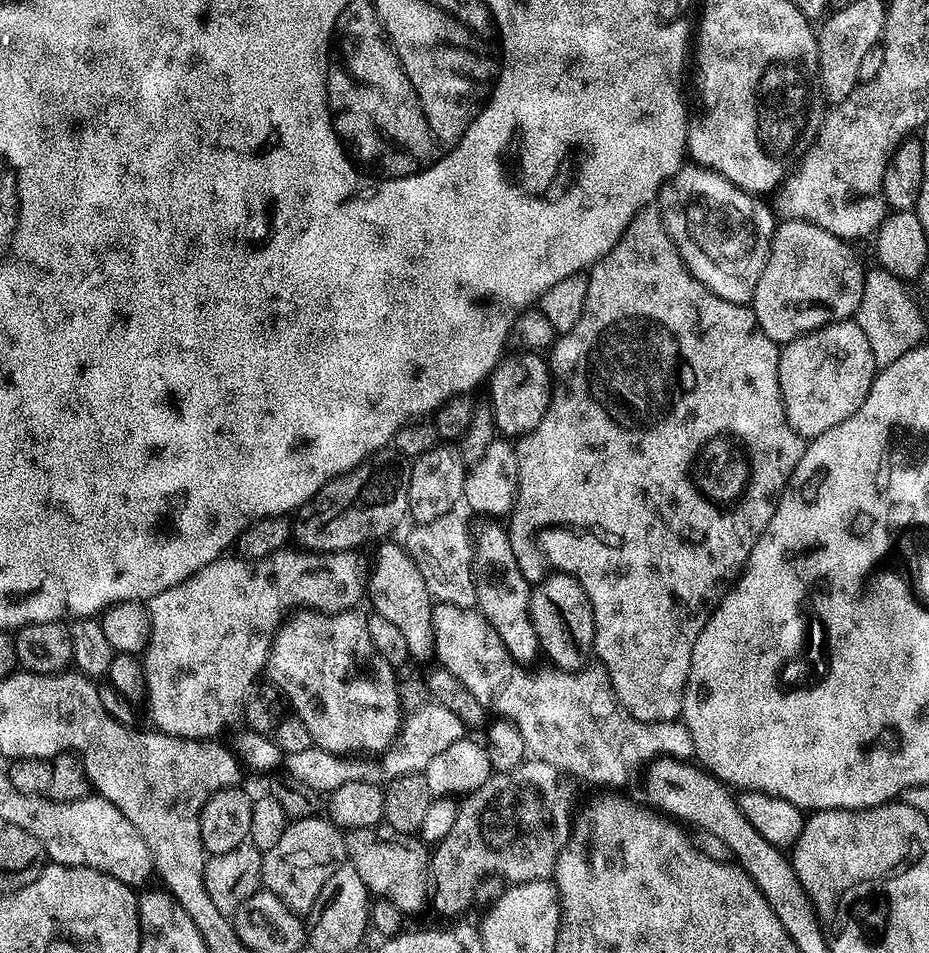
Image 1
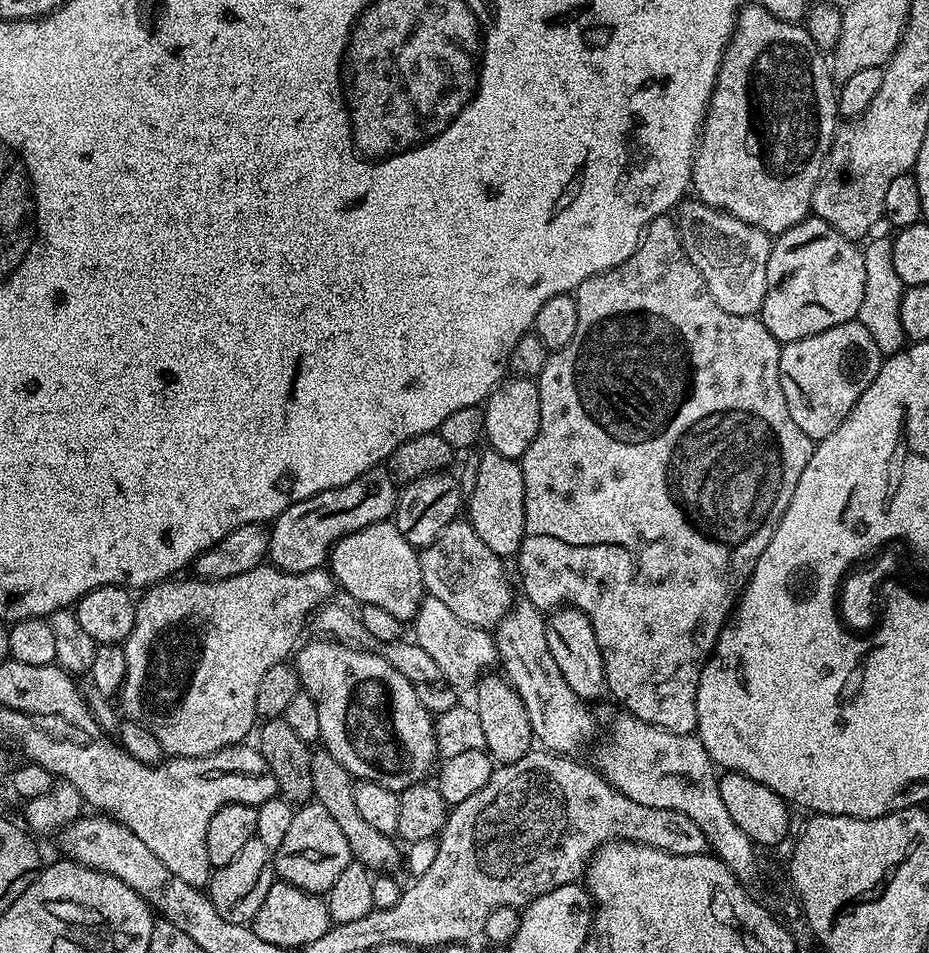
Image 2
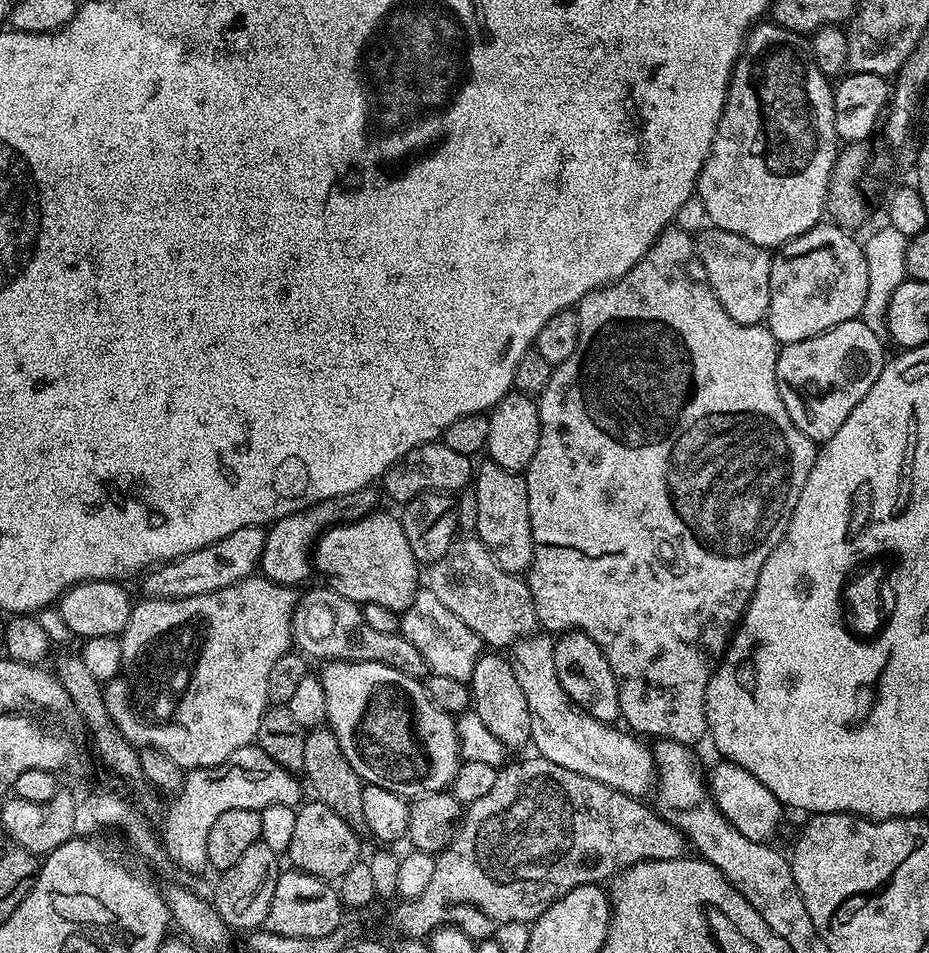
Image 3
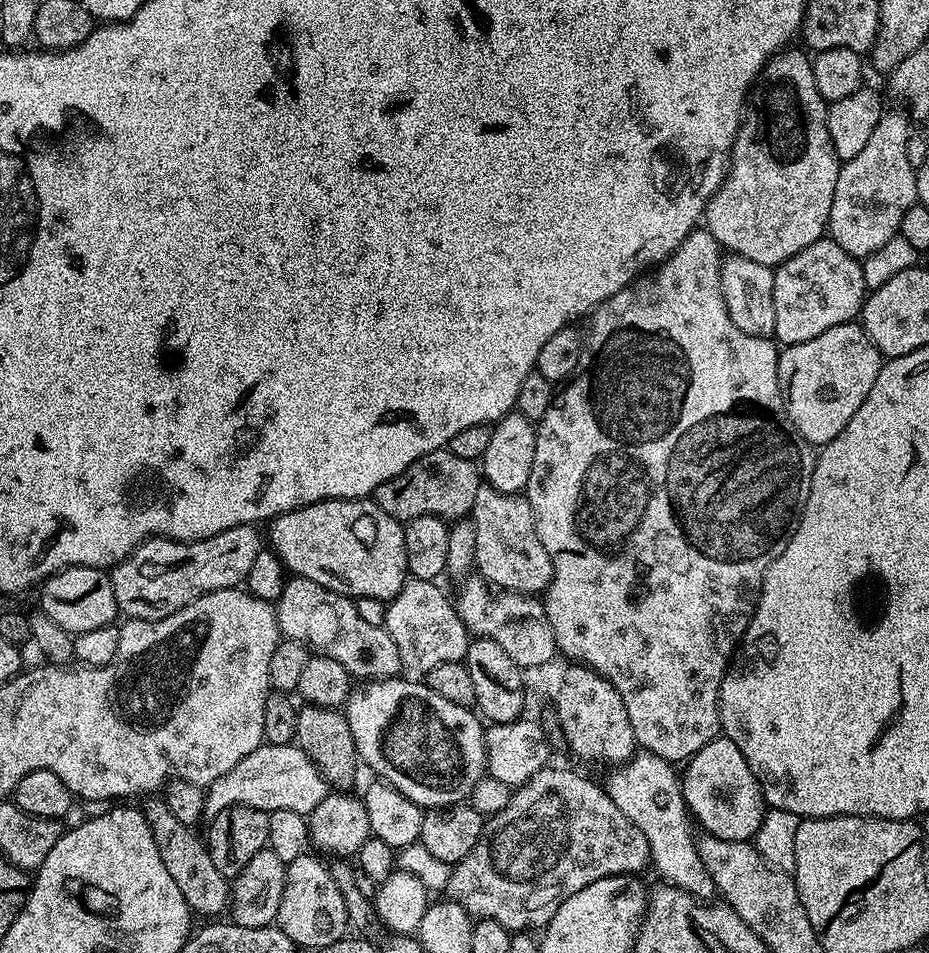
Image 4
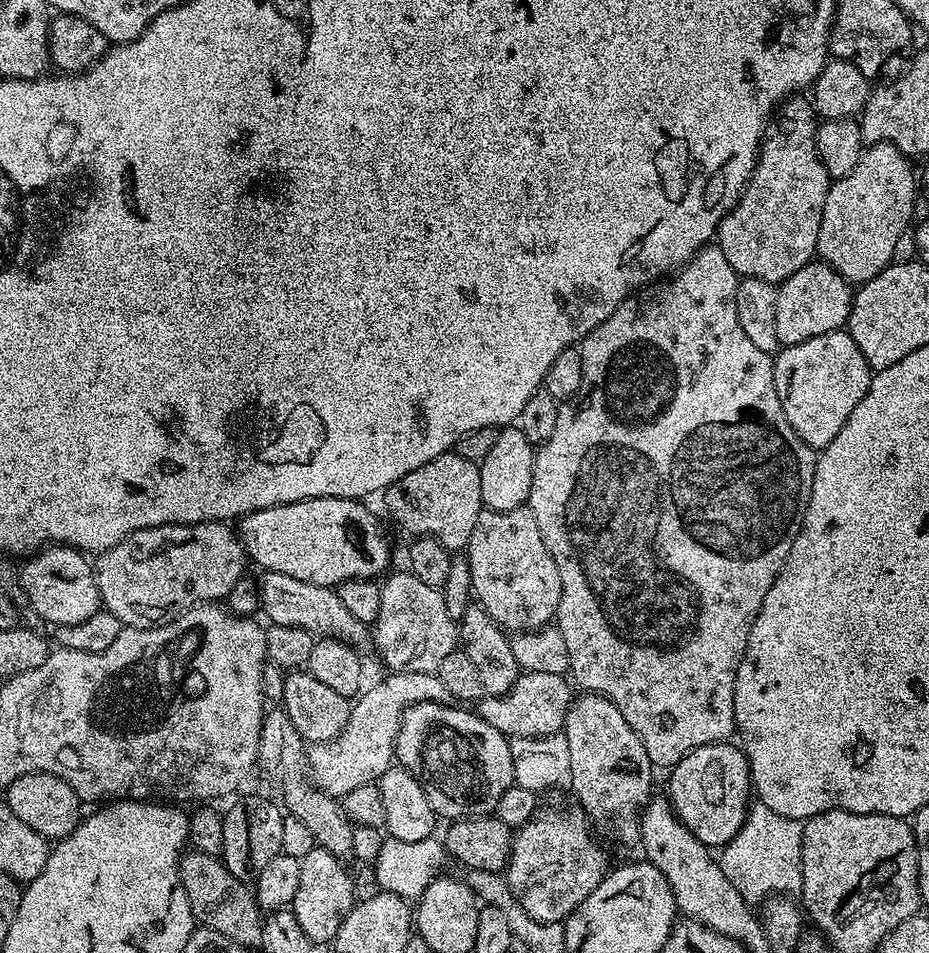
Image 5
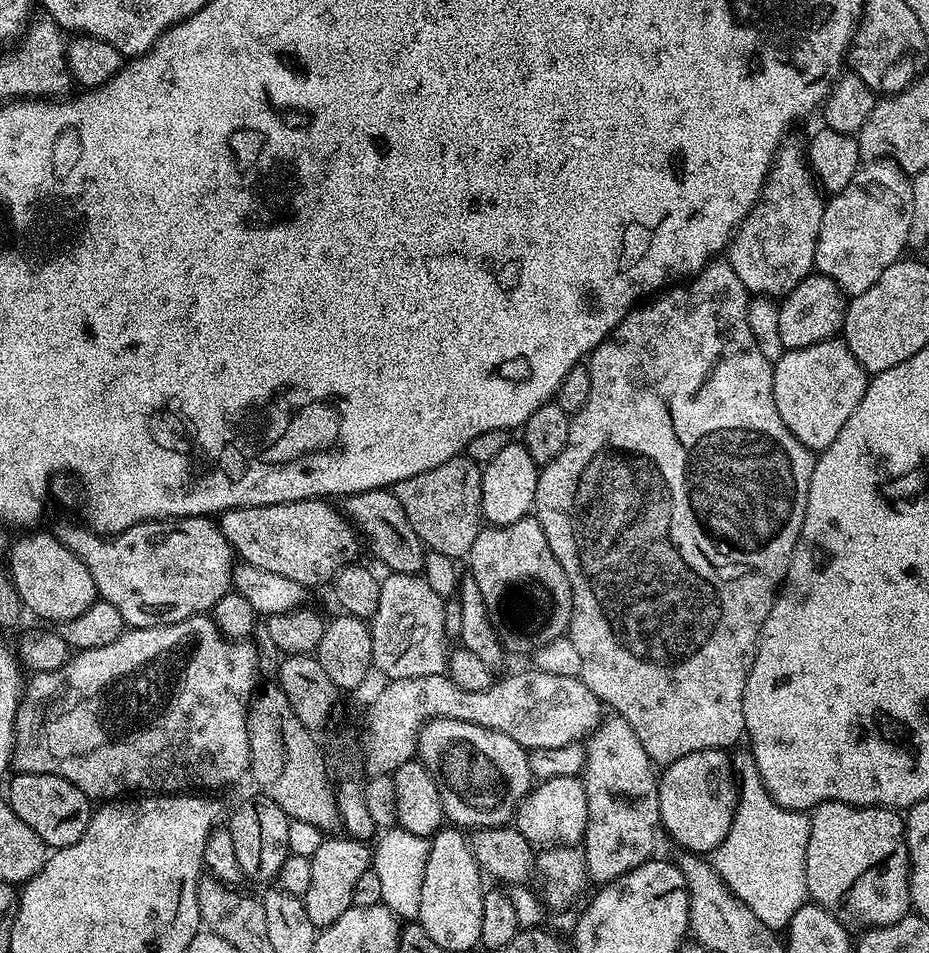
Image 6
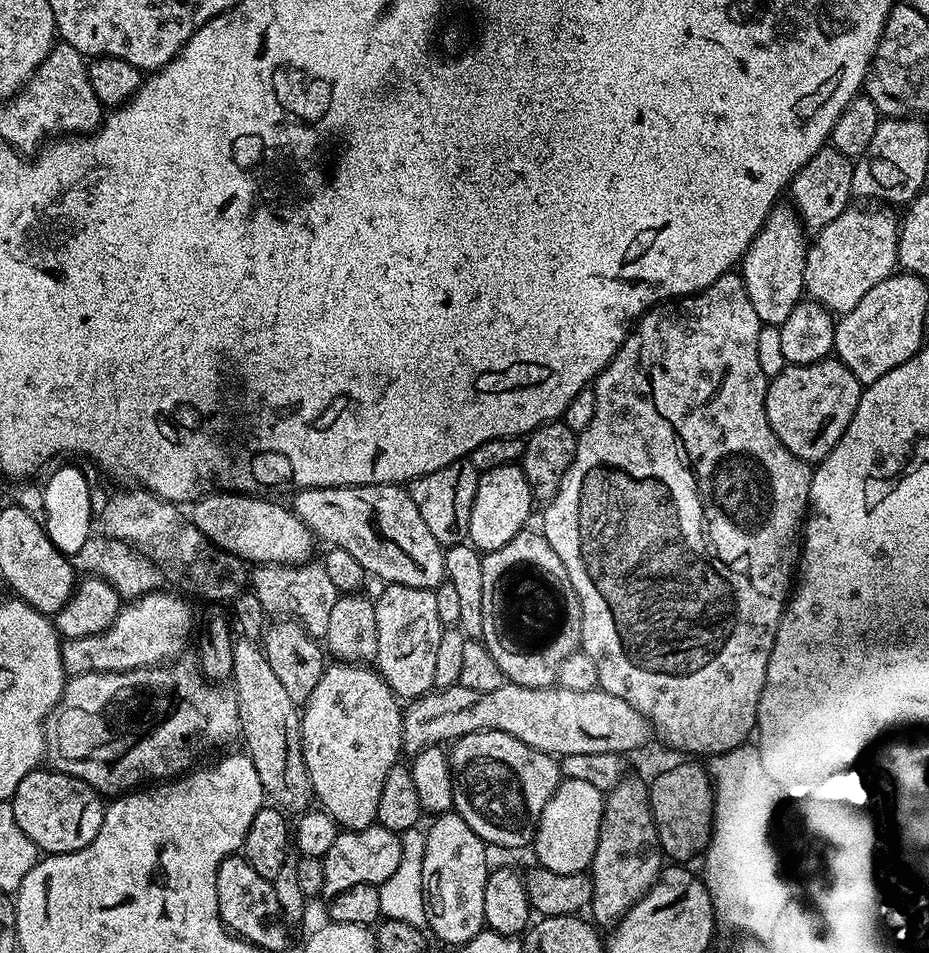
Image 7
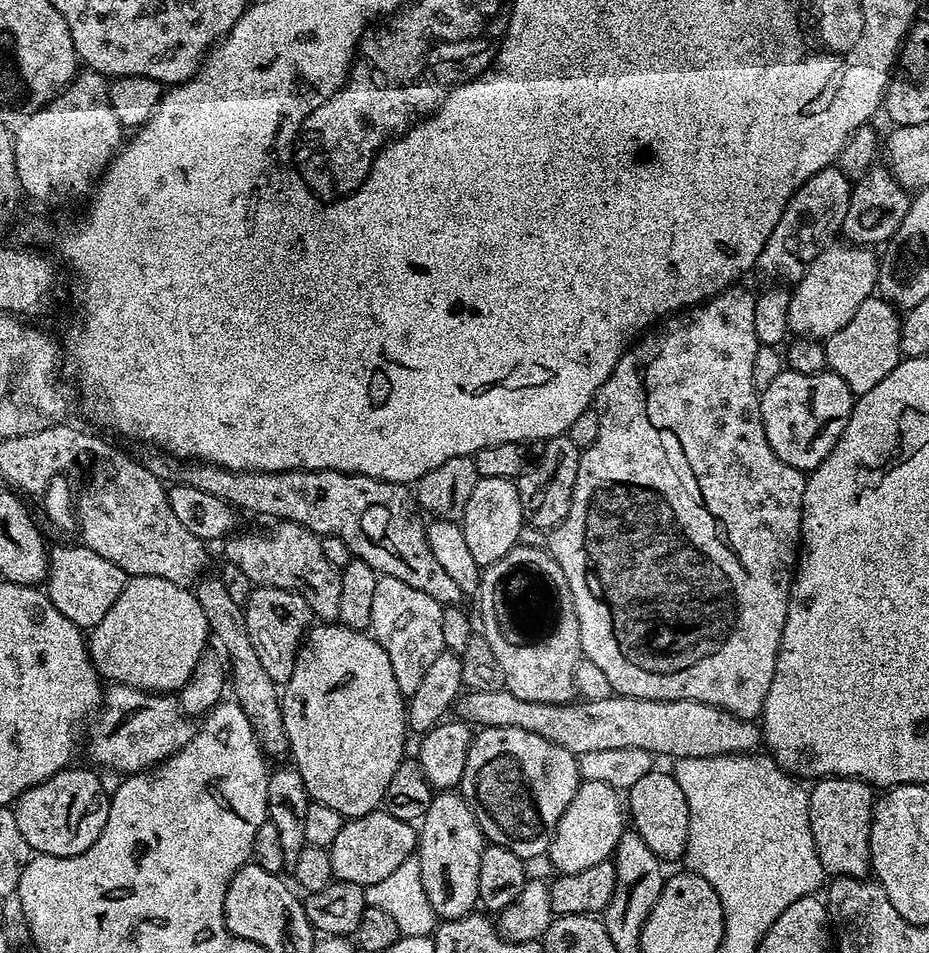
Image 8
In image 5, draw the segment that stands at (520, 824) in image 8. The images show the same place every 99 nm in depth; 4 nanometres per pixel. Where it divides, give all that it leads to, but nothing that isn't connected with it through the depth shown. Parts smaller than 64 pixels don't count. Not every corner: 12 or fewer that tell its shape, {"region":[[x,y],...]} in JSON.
{"region":[[467,707],[404,711],[399,767],[448,822],[516,779],[509,737]]}

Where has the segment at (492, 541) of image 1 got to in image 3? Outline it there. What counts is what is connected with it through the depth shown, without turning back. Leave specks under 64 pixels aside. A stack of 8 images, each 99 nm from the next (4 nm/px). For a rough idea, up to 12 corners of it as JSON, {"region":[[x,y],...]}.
{"region":[[551,635],[512,645],[531,747],[627,796],[658,784],[653,749],[558,682]]}

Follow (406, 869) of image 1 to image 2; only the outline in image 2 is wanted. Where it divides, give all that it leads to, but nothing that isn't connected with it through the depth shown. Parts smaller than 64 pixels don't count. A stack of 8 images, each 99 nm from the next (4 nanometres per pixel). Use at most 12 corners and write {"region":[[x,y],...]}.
{"region":[[313,751],[315,803],[338,822],[355,863],[392,870],[397,841],[354,806],[354,777]]}

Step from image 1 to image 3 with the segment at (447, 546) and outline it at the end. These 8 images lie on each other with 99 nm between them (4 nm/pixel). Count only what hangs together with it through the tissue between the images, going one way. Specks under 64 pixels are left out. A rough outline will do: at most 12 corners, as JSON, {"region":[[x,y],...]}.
{"region":[[457,539],[427,587],[489,649],[537,631],[527,579]]}

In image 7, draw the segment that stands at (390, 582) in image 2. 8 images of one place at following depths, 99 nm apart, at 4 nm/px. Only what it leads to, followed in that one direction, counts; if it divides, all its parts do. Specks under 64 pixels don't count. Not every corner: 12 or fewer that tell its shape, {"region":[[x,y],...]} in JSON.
{"region":[[209,492],[190,523],[255,565],[307,564],[314,535],[285,503]]}

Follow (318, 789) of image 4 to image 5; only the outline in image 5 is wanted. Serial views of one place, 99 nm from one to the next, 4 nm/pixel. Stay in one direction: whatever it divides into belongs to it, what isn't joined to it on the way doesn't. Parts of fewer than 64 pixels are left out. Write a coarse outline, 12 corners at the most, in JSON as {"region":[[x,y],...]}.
{"region":[[389,671],[355,697],[346,730],[307,749],[343,798],[396,760],[410,706],[452,700],[435,672]]}

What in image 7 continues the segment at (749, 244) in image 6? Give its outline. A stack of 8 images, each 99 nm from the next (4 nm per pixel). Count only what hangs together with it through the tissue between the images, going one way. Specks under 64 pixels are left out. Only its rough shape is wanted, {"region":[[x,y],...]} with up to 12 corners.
{"region":[[780,202],[742,261],[761,325],[779,326],[805,295],[810,244]]}

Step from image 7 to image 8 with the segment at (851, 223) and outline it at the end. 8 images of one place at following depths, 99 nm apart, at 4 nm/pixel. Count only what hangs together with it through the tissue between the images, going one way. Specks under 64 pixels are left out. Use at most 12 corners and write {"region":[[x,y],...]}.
{"region":[[861,245],[818,254],[790,292],[788,330],[821,342],[877,291]]}

